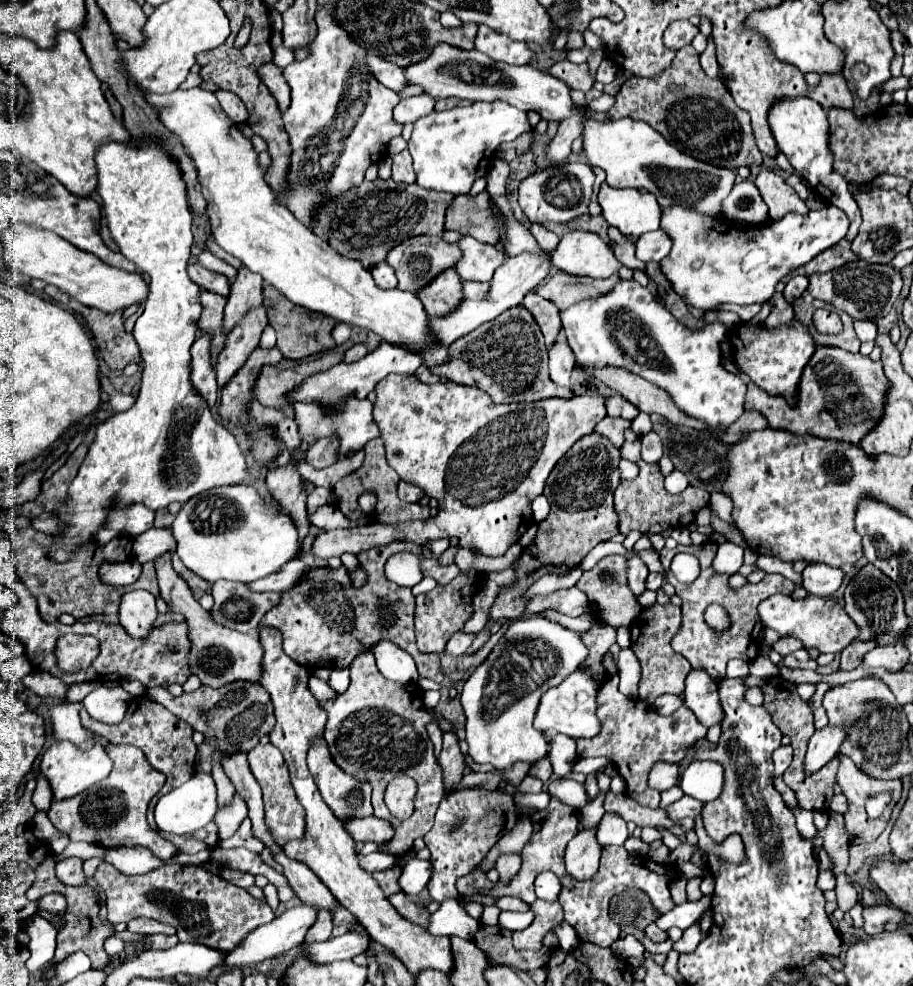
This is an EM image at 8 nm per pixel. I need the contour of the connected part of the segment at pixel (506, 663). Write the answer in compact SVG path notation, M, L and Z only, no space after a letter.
M526 615L508 625L492 653L470 673L460 695L466 713L466 741L470 747L470 757L476 763L490 763L496 769L508 769L516 761L536 763L548 753L548 743L540 731L534 729L532 721L540 705L540 697L550 689L560 685L570 673L578 671L586 661L588 649L580 639L580 633L562 627L544 615Z

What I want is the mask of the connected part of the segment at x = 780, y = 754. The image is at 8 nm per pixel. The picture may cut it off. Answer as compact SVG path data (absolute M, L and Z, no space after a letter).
M782 745L780 749L774 751L774 773L782 775L792 763L792 747L790 745Z

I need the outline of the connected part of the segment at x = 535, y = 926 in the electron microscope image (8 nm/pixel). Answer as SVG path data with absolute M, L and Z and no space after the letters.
M536 899L530 905L530 909L534 913L534 921L524 931L514 931L512 939L514 939L514 947L518 949L540 951L542 939L544 939L544 909L548 909L548 901Z

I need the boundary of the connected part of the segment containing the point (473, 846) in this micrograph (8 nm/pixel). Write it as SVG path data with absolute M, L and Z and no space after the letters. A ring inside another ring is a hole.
M466 789L458 793L448 793L434 819L434 827L424 835L426 847L430 849L430 865L432 865L432 877L428 881L430 897L438 903L444 899L456 899L456 879L474 871L478 863L486 857L490 847L501 836L510 831L518 821L518 813L514 807L514 801L510 795L504 795L500 791L480 791L480 789ZM456 821L464 821L460 829L452 829Z

